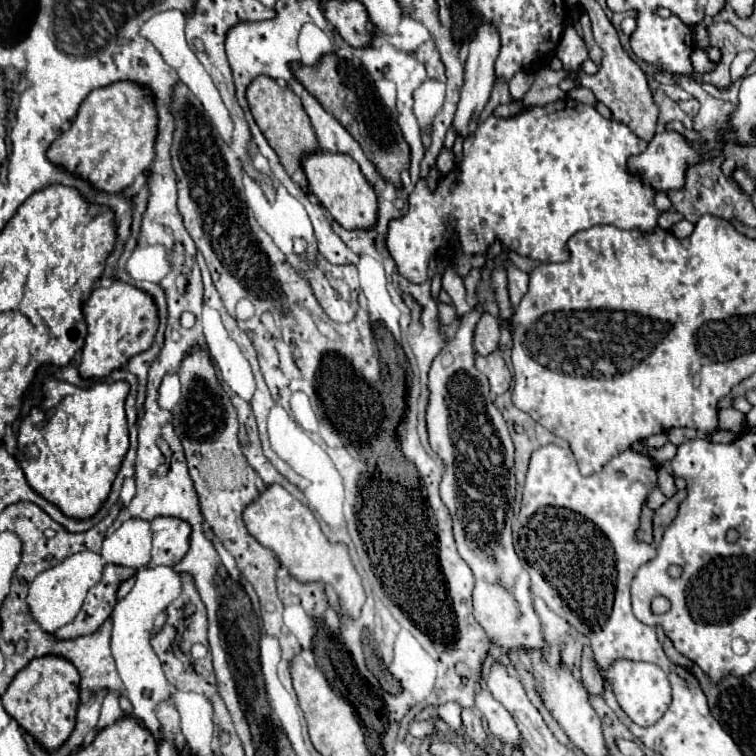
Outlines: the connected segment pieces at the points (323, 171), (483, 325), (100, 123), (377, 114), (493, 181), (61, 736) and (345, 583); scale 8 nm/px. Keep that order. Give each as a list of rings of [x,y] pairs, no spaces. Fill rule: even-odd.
[[[319,151],[307,155],[303,161],[305,175],[309,179],[309,191],[321,201],[321,205],[331,213],[331,217],[345,229],[373,229],[377,223],[377,195],[365,175],[361,173],[355,159],[341,153]]]
[[[483,313],[481,315],[481,321],[477,323],[475,327],[475,351],[479,355],[489,355],[497,349],[499,345],[499,321],[489,315],[489,313]]]
[[[117,81],[87,95],[71,129],[57,137],[47,157],[65,171],[89,179],[97,189],[119,193],[133,185],[153,163],[157,123],[157,105],[151,89],[133,81]]]
[[[327,53],[321,57],[315,69],[307,69],[305,65],[293,65],[295,77],[305,85],[305,89],[327,109],[359,143],[369,161],[375,165],[377,173],[395,187],[401,187],[401,173],[409,169],[411,151],[409,145],[397,125],[397,119],[391,117],[391,111],[379,99],[373,79],[365,71],[365,67],[355,65],[337,57],[335,53]]]
[[[569,97],[567,99],[559,99],[555,103],[549,103],[545,107],[527,109],[527,111],[523,111],[517,117],[511,117],[511,119],[489,117],[485,123],[479,125],[479,129],[475,131],[475,137],[465,139],[465,143],[463,143],[463,161],[461,161],[461,173],[459,173],[459,177],[455,177],[455,173],[449,173],[449,177],[445,177],[445,179],[439,181],[435,193],[431,193],[427,189],[427,181],[425,179],[419,179],[415,191],[409,197],[409,209],[407,209],[405,217],[389,223],[387,249],[389,249],[391,257],[395,259],[397,269],[399,269],[399,273],[403,277],[407,277],[411,283],[423,283],[427,279],[427,263],[429,263],[429,257],[435,255],[441,247],[449,247],[451,249],[451,239],[455,235],[459,235],[459,239],[461,239],[463,253],[469,253],[469,255],[485,253],[487,247],[493,241],[501,241],[503,247],[507,247],[509,251],[517,251],[521,255],[527,255],[527,257],[533,257],[533,259],[539,259],[539,261],[545,261],[547,263],[547,261],[569,261],[569,249],[567,249],[569,237],[575,235],[577,231],[585,231],[585,229],[589,229],[593,225],[607,223],[607,225],[613,225],[617,229],[639,231],[639,233],[653,233],[657,229],[657,219],[659,219],[659,211],[657,211],[657,207],[653,203],[653,195],[655,193],[653,193],[653,189],[649,185],[645,185],[641,181],[641,177],[627,173],[627,159],[631,155],[643,153],[645,147],[647,147],[647,143],[643,139],[635,137],[635,133],[631,133],[631,129],[627,129],[627,125],[617,123],[617,121],[611,121],[611,119],[605,119],[595,107],[585,105],[585,103],[577,103],[577,101],[569,99]]]
[[[43,655],[33,659],[27,667],[23,667],[15,675],[9,689],[3,695],[5,711],[15,721],[19,721],[19,725],[27,733],[31,733],[37,739],[37,743],[43,745],[43,749],[47,751],[59,749],[65,743],[65,739],[71,735],[75,727],[77,703],[79,703],[79,671],[73,669],[71,661],[59,655]],[[73,683],[75,683],[75,691],[73,691]],[[73,697],[75,697],[75,705],[73,705]]]
[[[271,485],[255,499],[255,503],[245,509],[243,519],[249,533],[277,555],[279,563],[289,571],[289,575],[301,583],[323,585],[325,591],[339,601],[339,607],[351,619],[359,617],[367,595],[361,583],[361,575],[351,561],[349,547],[345,543],[331,543],[323,535],[319,521],[307,505],[297,501],[281,485]]]

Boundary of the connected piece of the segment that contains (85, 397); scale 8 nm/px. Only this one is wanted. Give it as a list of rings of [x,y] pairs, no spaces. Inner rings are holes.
[[[45,377],[41,393],[41,405],[33,407],[19,427],[19,465],[27,483],[47,501],[57,505],[67,517],[89,519],[107,499],[111,483],[129,449],[129,429],[125,419],[129,383],[97,381],[83,389],[55,377]],[[31,445],[41,449],[41,455],[35,461],[25,457]]]

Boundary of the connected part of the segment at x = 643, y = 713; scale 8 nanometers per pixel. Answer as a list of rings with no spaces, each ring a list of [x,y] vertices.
[[[615,661],[615,663],[611,665],[611,669],[607,669],[607,671],[601,669],[601,675],[613,683],[613,693],[615,693],[615,697],[617,697],[621,709],[623,709],[623,711],[629,715],[629,719],[631,719],[633,723],[637,723],[639,727],[649,727],[649,725],[657,723],[657,721],[663,717],[663,713],[667,711],[669,703],[671,703],[671,685],[669,685],[669,677],[667,677],[667,673],[665,673],[661,667],[657,667],[655,663]]]

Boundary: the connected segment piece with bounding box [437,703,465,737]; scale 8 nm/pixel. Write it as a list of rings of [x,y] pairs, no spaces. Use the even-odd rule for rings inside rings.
[[[445,703],[437,711],[439,711],[439,717],[443,717],[443,721],[447,721],[447,725],[451,727],[451,729],[447,727],[447,731],[451,731],[459,737],[465,737],[463,725],[461,725],[461,707],[457,703]]]

